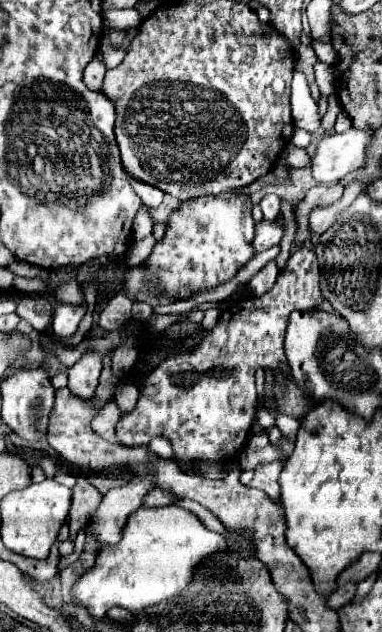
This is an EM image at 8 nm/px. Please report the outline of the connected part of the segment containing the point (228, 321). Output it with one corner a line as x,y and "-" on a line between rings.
298,247
292,253
286,271
280,273
276,285
268,293
264,293
262,297
240,301
236,307
228,311
226,319
220,319
212,331
204,333
202,343
194,351
170,355
156,369
148,373
136,409
128,415
122,415
116,425
118,439
128,447
138,447
162,435
172,443
174,455
182,461
182,465
194,459
220,461
224,457
232,457
240,453
248,443
248,433
252,429
252,421
256,417
256,407
258,407
256,371
258,369
274,371
282,363
286,377
290,377
284,355
286,321
294,309
314,309
322,303
318,279
320,279
320,269
314,251
310,247

